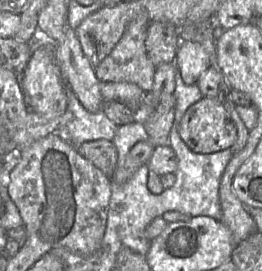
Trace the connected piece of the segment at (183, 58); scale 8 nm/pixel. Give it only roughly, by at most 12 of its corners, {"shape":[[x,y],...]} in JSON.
{"shape":[[181,41],[174,61],[183,82],[197,83],[210,67],[205,49]]}

